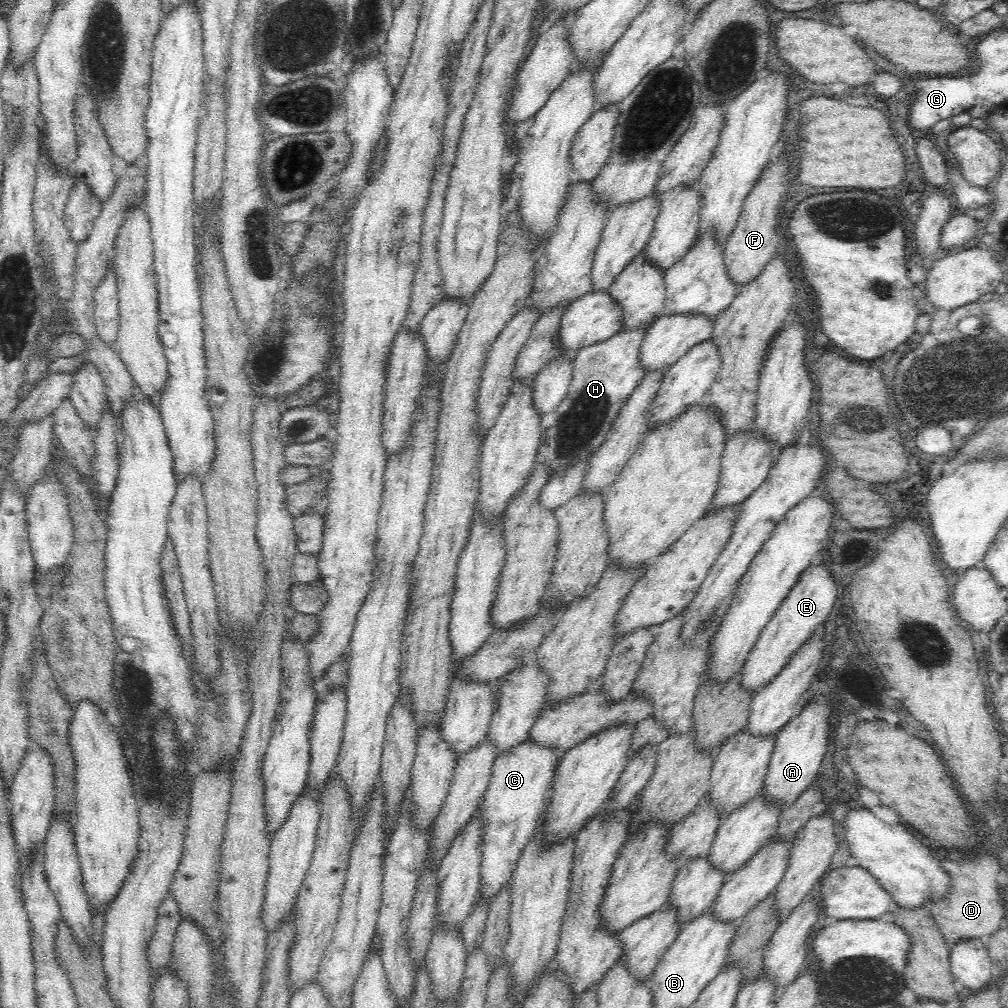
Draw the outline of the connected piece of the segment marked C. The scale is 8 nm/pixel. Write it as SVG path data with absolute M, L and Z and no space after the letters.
M528 738L509 753L495 758L489 785L479 806L480 810L478 810L479 816L483 818L483 848L482 857L480 857L481 872L477 895L477 902L480 905L489 909L489 904L494 902L498 893L511 886L512 876L520 862L520 857L524 854L526 846L530 844L530 840L534 838L536 828L542 822L548 800L547 790L552 786L558 759L561 755L560 751L552 749L552 747L538 747L534 741L530 741Z

